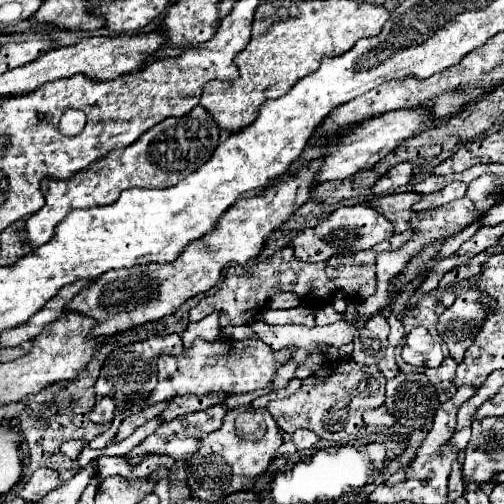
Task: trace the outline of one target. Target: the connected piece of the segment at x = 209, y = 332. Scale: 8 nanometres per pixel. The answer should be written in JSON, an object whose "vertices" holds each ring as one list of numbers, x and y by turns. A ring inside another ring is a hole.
{"vertices":[[212,312,208,314,204,320,196,322,196,324,188,324,184,334,182,334,182,340,184,340,184,346,190,348,192,342,196,338,204,338,204,340,216,340,218,334,220,334,220,324,218,324,218,318,220,318,220,312]]}

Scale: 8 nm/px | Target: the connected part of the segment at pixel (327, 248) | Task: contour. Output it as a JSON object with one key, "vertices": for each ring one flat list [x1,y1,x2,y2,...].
{"vertices":[[360,204,360,206,342,206,336,212,332,212,326,220,322,220,314,228,300,230,292,240,292,250,296,252,298,260,304,262,326,262,334,254,346,254,346,252,360,252,372,248,376,242,388,240,394,234,392,224,378,214,374,208]]}

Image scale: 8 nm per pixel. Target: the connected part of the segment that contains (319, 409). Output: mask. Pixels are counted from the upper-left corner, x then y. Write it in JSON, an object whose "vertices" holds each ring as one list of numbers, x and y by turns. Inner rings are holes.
{"vertices":[[338,360,326,362,312,376,302,380,300,392,268,402,268,412,274,416,280,430,294,434,298,428,312,430,318,438,340,442,344,438,354,436,362,426,362,414,370,408,378,408,384,404,384,386,386,378,376,364,364,366,354,360]]}

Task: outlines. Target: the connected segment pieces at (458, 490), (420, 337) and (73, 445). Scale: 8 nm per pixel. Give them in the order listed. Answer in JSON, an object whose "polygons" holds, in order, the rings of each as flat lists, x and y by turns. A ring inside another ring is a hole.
{"polygons":[[[454,462,452,464,452,474,450,474,450,480,448,480,448,496,450,500,458,500,464,492,464,478,462,478,462,470,460,470,460,464]],[[414,328,402,348,402,358,408,364,414,366,426,366,426,368,438,368,444,360,440,344,430,336,426,328]],[[68,440,68,442,64,442,64,444,60,446,60,450,62,450,68,458,76,460,78,454,80,454,80,450,82,450,82,446,84,446,82,440]]]}

